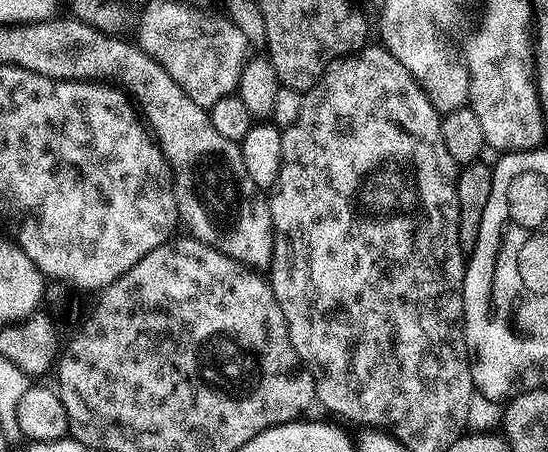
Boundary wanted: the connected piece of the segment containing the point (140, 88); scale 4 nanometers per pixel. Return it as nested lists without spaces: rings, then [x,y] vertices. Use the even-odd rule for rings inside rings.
[[[101,32],[91,33],[80,52],[80,79],[109,80],[114,84],[130,82],[129,93],[140,107],[141,117],[148,123],[149,129],[162,148],[166,163],[174,173],[174,195],[178,201],[181,225],[186,225],[190,229],[187,231],[193,237],[200,239],[204,244],[215,246],[220,253],[227,254],[232,260],[249,266],[251,270],[265,271],[276,253],[270,204],[260,193],[258,186],[252,184],[252,176],[248,176],[244,168],[241,145],[232,140],[224,140],[224,136],[220,136],[220,132],[212,128],[209,113],[188,97],[184,88],[180,88],[180,84],[176,84],[176,80],[168,76],[168,72],[159,62],[145,54],[133,41],[122,41],[126,40]]]

